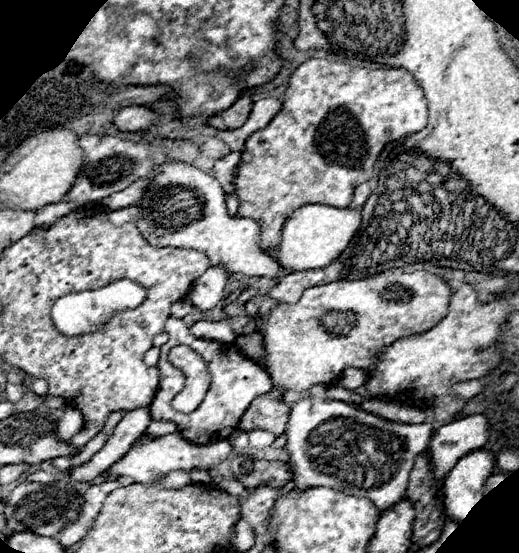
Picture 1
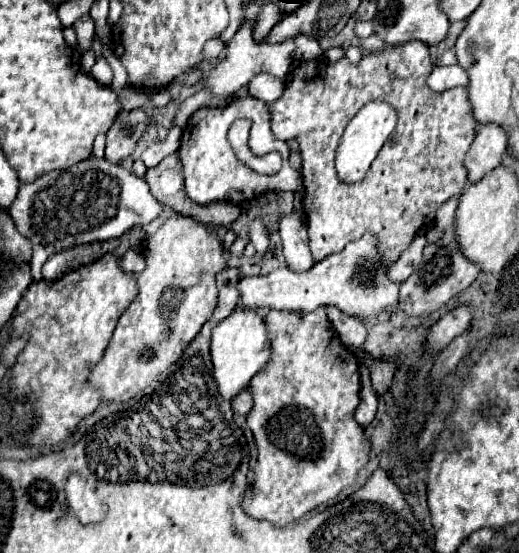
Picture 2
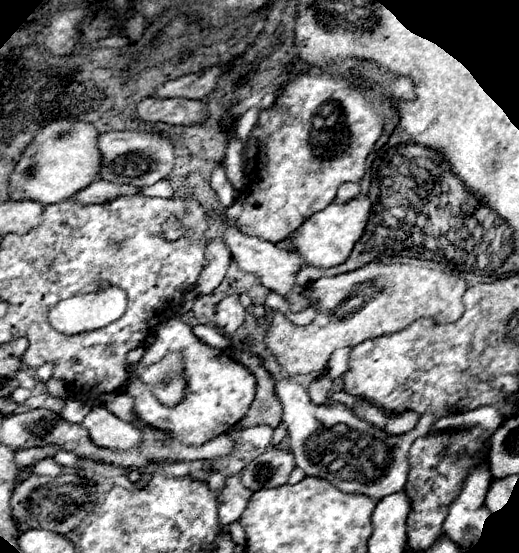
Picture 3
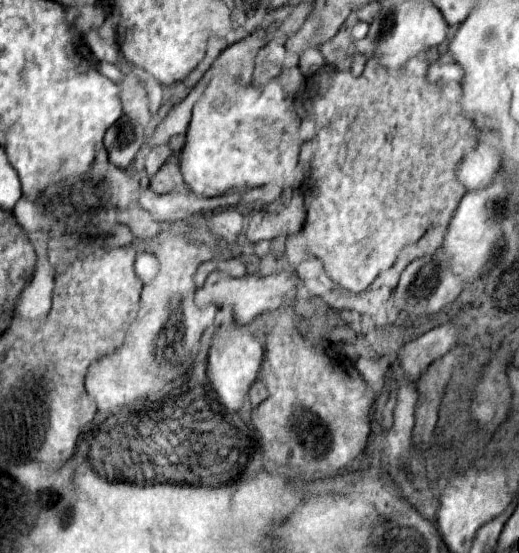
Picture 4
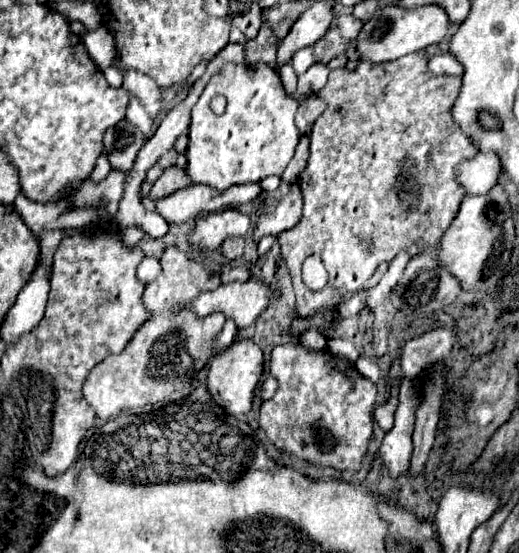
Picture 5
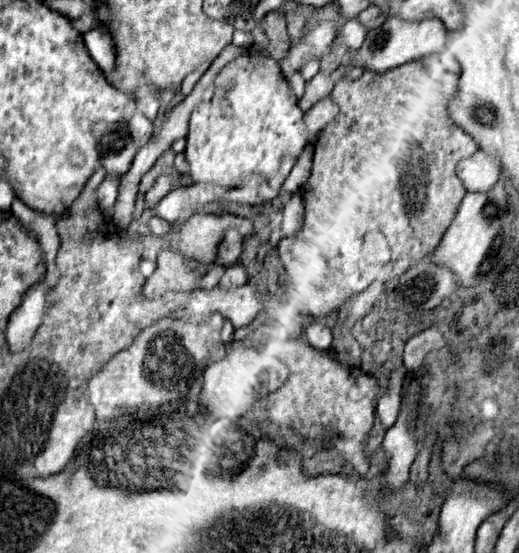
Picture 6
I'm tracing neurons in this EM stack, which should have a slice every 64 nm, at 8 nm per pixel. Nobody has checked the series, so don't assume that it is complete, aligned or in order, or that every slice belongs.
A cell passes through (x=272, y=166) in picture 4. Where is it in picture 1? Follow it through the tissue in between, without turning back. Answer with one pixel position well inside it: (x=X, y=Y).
(x=238, y=379)

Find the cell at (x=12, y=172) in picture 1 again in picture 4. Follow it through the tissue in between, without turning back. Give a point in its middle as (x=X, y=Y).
(x=481, y=241)

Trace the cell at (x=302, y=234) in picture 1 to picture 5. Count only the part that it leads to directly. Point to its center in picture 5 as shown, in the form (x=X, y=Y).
(x=235, y=372)

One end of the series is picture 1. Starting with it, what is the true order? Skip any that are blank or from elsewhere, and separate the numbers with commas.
1, 2, 3, 4, 5, 6

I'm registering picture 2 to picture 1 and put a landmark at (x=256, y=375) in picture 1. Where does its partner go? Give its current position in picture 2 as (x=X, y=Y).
(x=198, y=200)

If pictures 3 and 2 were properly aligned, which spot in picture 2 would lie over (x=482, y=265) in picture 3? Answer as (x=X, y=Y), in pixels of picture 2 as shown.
(x=101, y=433)

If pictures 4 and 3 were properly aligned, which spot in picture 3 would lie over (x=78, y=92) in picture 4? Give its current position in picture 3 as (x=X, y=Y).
(x=273, y=535)

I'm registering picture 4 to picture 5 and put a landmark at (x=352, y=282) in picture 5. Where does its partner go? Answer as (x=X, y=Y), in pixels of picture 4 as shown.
(x=355, y=287)

